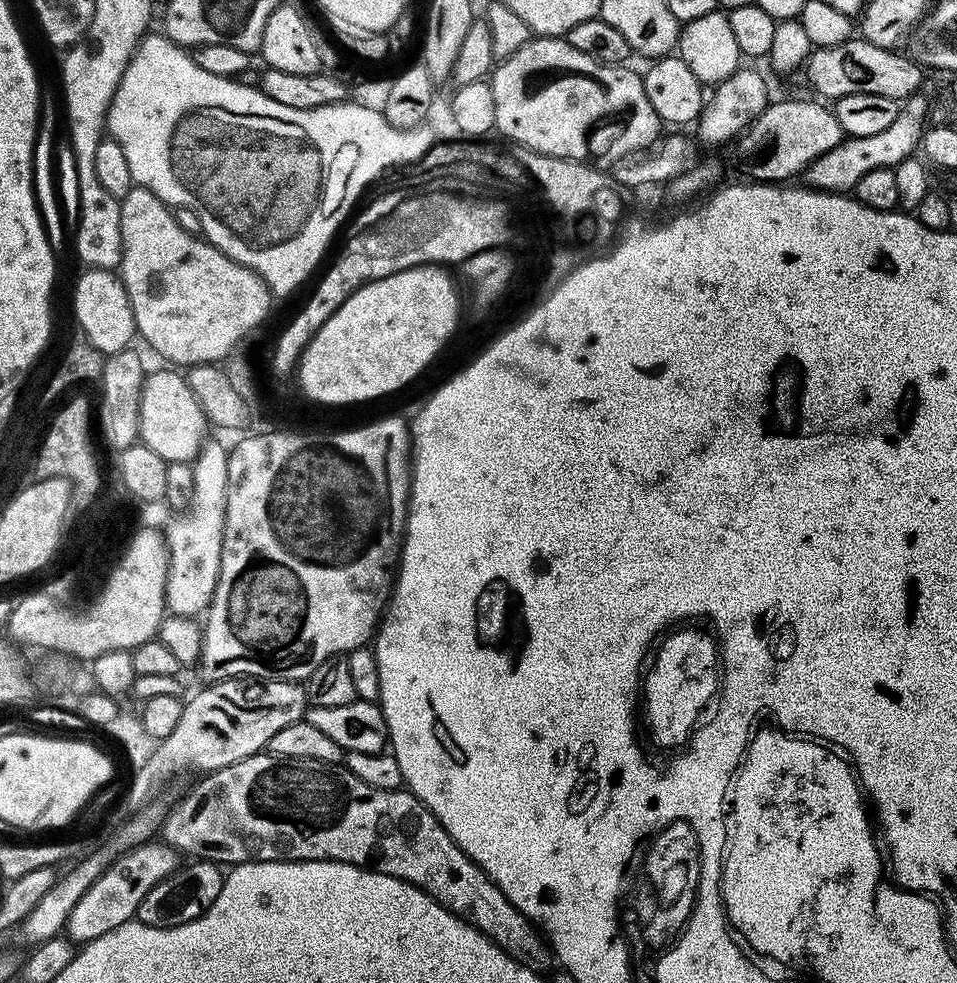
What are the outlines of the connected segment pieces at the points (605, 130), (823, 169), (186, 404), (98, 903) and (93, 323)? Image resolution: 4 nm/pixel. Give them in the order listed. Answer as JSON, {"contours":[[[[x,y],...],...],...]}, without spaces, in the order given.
{"contours":[[[[537,35],[527,40],[510,58],[499,61],[490,73],[494,90],[495,131],[501,132],[524,150],[541,152],[567,160],[619,162],[637,152],[643,152],[662,135],[662,122],[646,98],[643,75],[632,66],[603,64],[574,50],[567,39]]],[[[917,90],[901,101],[896,116],[888,127],[880,129],[878,134],[854,136],[842,140],[834,150],[816,159],[805,169],[805,183],[817,191],[845,193],[855,189],[858,179],[878,168],[893,168],[904,159],[911,157],[919,147],[920,139],[926,127],[926,116],[930,110],[930,100],[923,90]]],[[[171,367],[168,368],[161,372],[149,371],[144,377],[144,389],[140,395],[140,440],[154,454],[172,463],[166,474],[166,500],[172,504],[180,504],[176,506],[184,506],[189,503],[192,495],[192,468],[183,468],[180,463],[183,460],[195,461],[200,455],[206,443],[204,431],[209,431],[210,425],[205,420],[202,406],[194,390],[190,390],[187,379],[181,373],[179,376],[178,373],[171,372],[176,371]]],[[[163,842],[140,844],[137,848],[131,848],[129,852],[121,854],[104,871],[102,878],[98,878],[98,882],[94,882],[94,886],[90,886],[86,894],[82,894],[78,906],[70,910],[66,936],[77,945],[83,946],[102,934],[110,934],[110,930],[133,919],[138,910],[138,902],[142,902],[142,898],[146,898],[146,894],[150,894],[150,890],[154,890],[154,886],[158,886],[162,878],[176,871],[176,859],[176,849]]],[[[88,268],[76,280],[76,293],[72,296],[79,331],[96,349],[105,354],[125,351],[137,335],[130,298],[115,271],[106,268]]]]}

